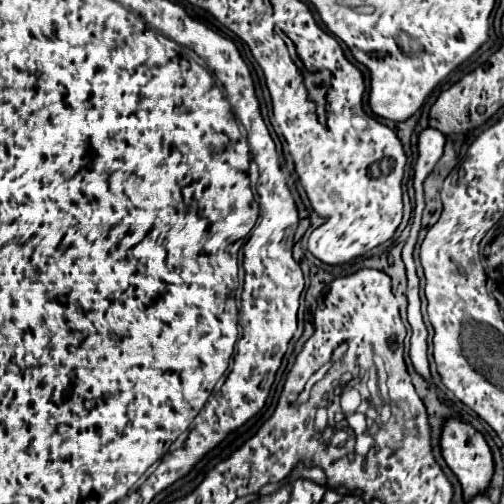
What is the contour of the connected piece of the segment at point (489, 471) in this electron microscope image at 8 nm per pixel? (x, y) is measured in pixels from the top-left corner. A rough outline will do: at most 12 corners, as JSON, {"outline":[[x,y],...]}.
{"outline":[[449,418],[441,454],[465,500],[485,492],[493,458],[485,438]]}

